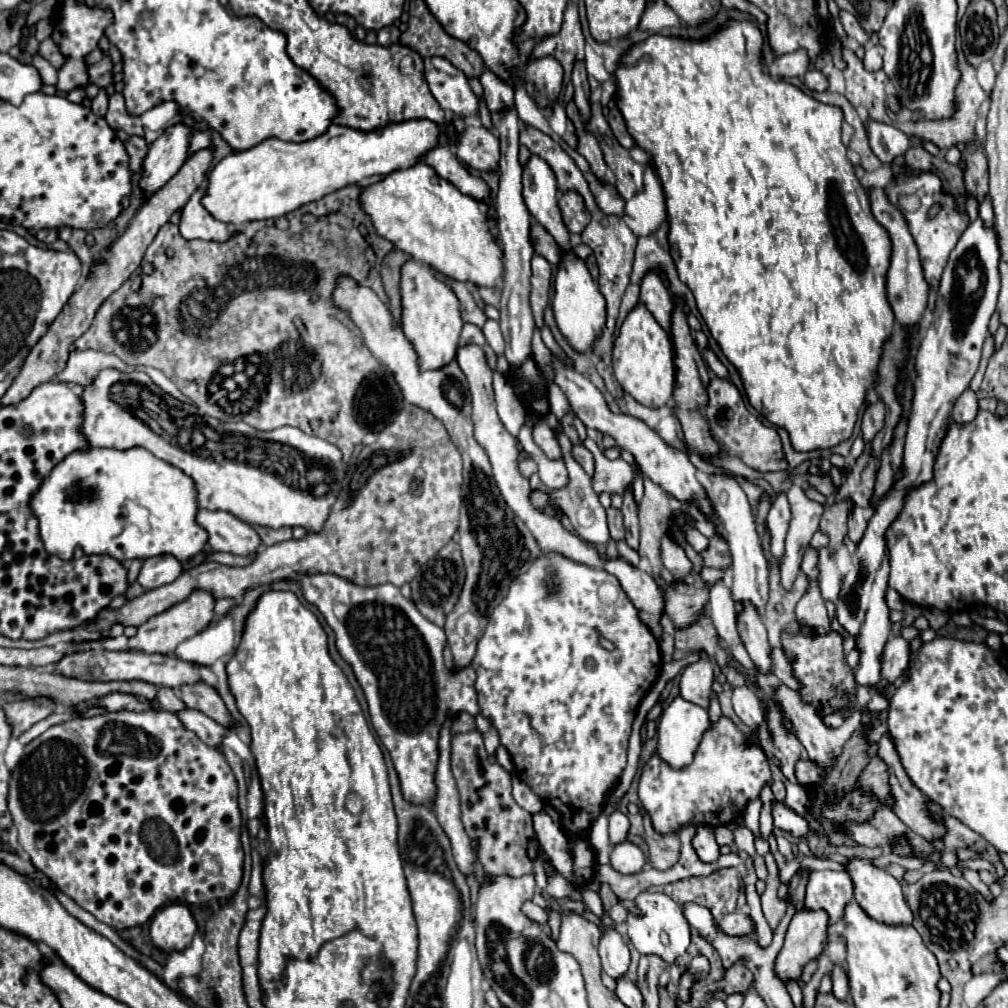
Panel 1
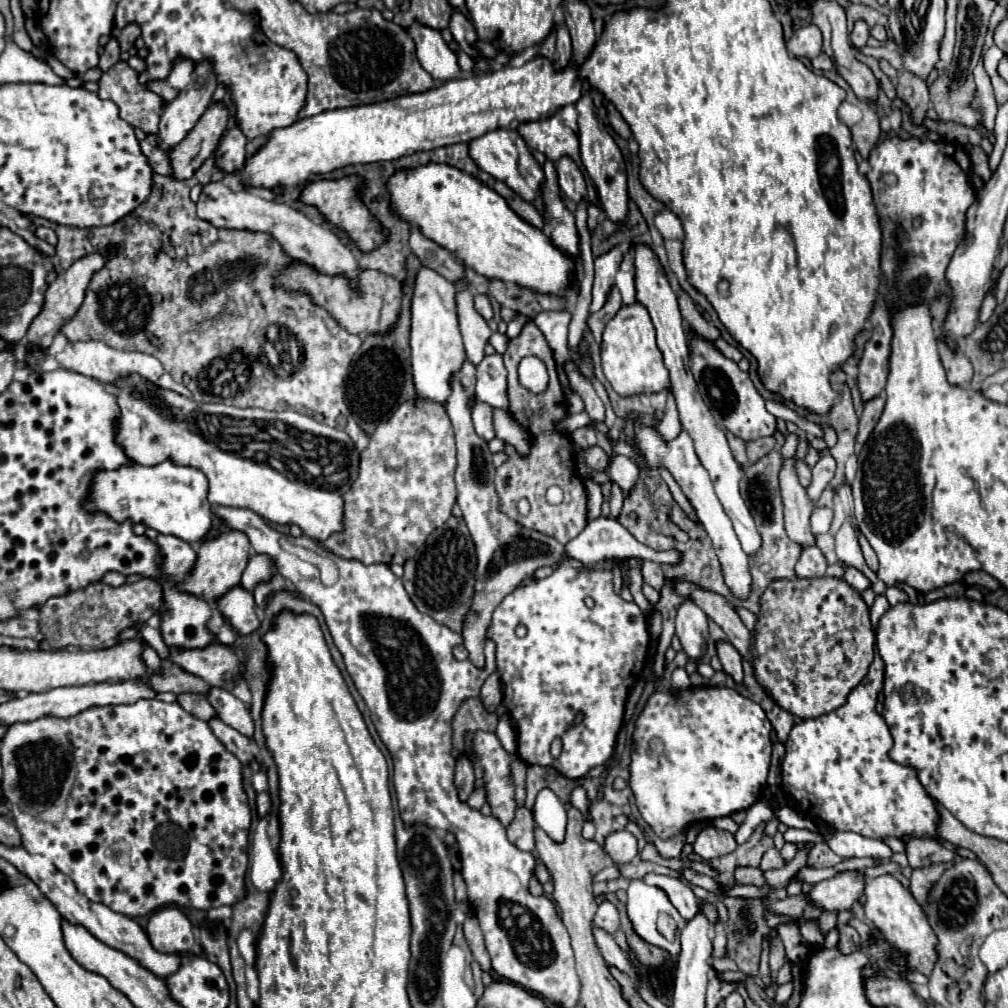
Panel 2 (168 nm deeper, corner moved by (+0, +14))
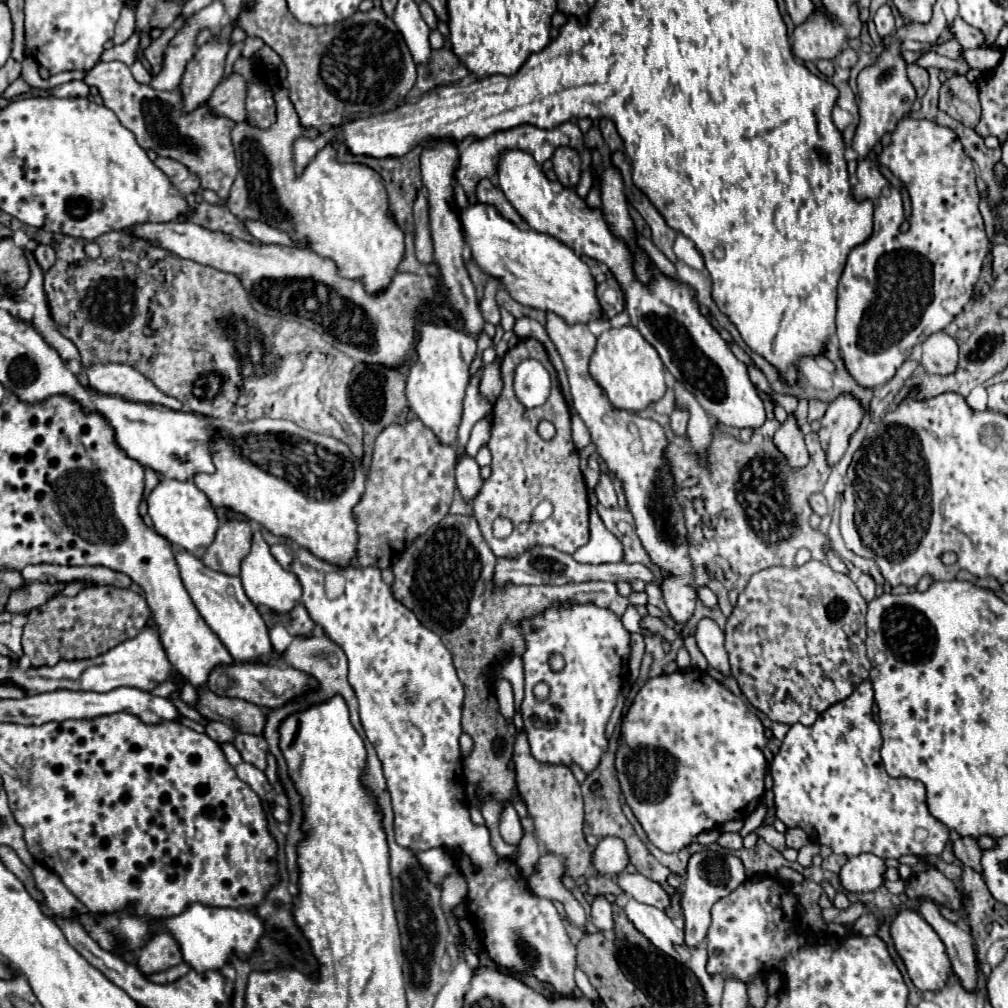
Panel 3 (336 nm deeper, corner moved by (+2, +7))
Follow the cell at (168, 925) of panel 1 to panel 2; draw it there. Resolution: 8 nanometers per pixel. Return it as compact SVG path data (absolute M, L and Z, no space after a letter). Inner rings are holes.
M166 906L156 910L146 926L148 938L158 952L182 954L194 946L192 922L178 906Z

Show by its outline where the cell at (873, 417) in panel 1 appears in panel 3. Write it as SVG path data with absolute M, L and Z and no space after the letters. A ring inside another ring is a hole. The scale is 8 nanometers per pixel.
M906 117L898 123L896 131L892 133L892 143L888 147L882 149L882 153L878 155L878 161L870 161L870 159L864 159L858 163L858 183L856 187L852 189L852 195L856 201L864 201L864 199L870 199L874 203L874 231L872 235L860 243L858 247L854 247L848 255L848 261L846 261L846 269L842 273L842 279L840 279L840 285L838 285L838 315L836 315L836 329L838 329L838 339L840 339L840 353L842 353L842 359L844 359L844 365L846 369L850 371L850 375L864 387L880 387L884 385L888 379L894 377L894 373L898 371L898 367L910 357L910 351L912 347L920 341L920 335L926 333L926 337L930 333L936 333L936 331L942 331L962 309L964 305L974 297L974 287L978 283L978 277L980 277L980 271L982 271L982 265L990 253L990 241L986 237L986 231L984 231L984 221L982 221L982 215L978 211L978 201L980 201L980 195L978 195L978 187L976 187L976 173L974 173L974 165L972 165L972 159L964 153L962 149L962 143L960 139L956 137L956 133L948 127L942 127L934 121L928 121L928 119L914 119L914 117ZM878 163L888 167L890 173L908 189L910 193L910 201L912 201L912 213L910 213L910 219L908 223L904 223L904 203L902 203L902 195L896 187L890 185L890 181L880 173L878 169ZM884 189L890 189L888 195L884 195L882 191Z

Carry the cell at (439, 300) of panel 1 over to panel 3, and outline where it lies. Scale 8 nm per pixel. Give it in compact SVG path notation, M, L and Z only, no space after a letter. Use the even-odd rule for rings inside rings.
M424 323L420 327L420 341L416 343L416 353L418 361L409 369L408 379L406 379L406 399L410 409L418 415L418 419L434 431L434 435L440 439L444 445L454 445L458 439L458 427L462 419L462 401L464 401L464 391L468 387L470 379L470 363L476 355L476 341L460 331L454 331L450 325L428 325Z

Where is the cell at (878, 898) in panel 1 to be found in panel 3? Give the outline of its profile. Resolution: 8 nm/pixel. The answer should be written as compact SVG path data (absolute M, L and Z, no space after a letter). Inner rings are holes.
M902 911L890 925L894 945L908 969L912 983L920 991L942 991L946 987L948 977L952 975L952 963L948 959L946 947L938 933L916 913L916 911Z

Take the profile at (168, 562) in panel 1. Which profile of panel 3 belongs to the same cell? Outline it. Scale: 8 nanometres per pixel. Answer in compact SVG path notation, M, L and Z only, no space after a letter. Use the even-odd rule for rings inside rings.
M182 551L176 555L176 563L180 569L182 583L196 605L198 613L206 621L206 625L218 635L218 639L224 643L228 653L238 663L262 663L274 659L274 647L268 639L268 627L258 611L258 607L246 597L242 591L242 583L238 577L230 577L218 571L208 569L196 555Z

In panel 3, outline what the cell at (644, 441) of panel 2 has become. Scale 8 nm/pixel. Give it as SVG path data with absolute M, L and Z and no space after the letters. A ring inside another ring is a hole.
M673 411L671 416L671 428L674 433L684 435L686 433L686 423L688 423L688 411Z

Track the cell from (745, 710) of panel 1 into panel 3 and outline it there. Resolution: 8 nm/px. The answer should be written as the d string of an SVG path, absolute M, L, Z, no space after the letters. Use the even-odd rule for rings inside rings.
M700 619L694 631L698 649L704 653L710 667L722 671L724 675L730 675L728 665L728 653L724 649L724 633L712 619Z

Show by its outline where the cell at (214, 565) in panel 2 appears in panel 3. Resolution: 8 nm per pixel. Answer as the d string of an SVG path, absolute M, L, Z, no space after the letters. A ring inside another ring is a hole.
M226 521L218 527L216 539L206 549L202 561L212 569L228 575L240 575L240 561L248 555L252 529L248 521Z

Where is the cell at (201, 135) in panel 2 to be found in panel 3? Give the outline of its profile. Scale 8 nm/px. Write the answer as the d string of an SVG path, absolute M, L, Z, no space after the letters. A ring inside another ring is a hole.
M230 73L218 87L212 91L208 99L208 107L214 115L224 115L234 119L236 123L246 119L246 79L240 73Z

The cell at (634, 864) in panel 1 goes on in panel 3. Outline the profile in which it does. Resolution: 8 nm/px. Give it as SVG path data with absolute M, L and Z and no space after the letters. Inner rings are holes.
M604 837L598 841L592 853L592 865L598 871L598 875L618 875L628 865L628 853L626 845L618 837Z

